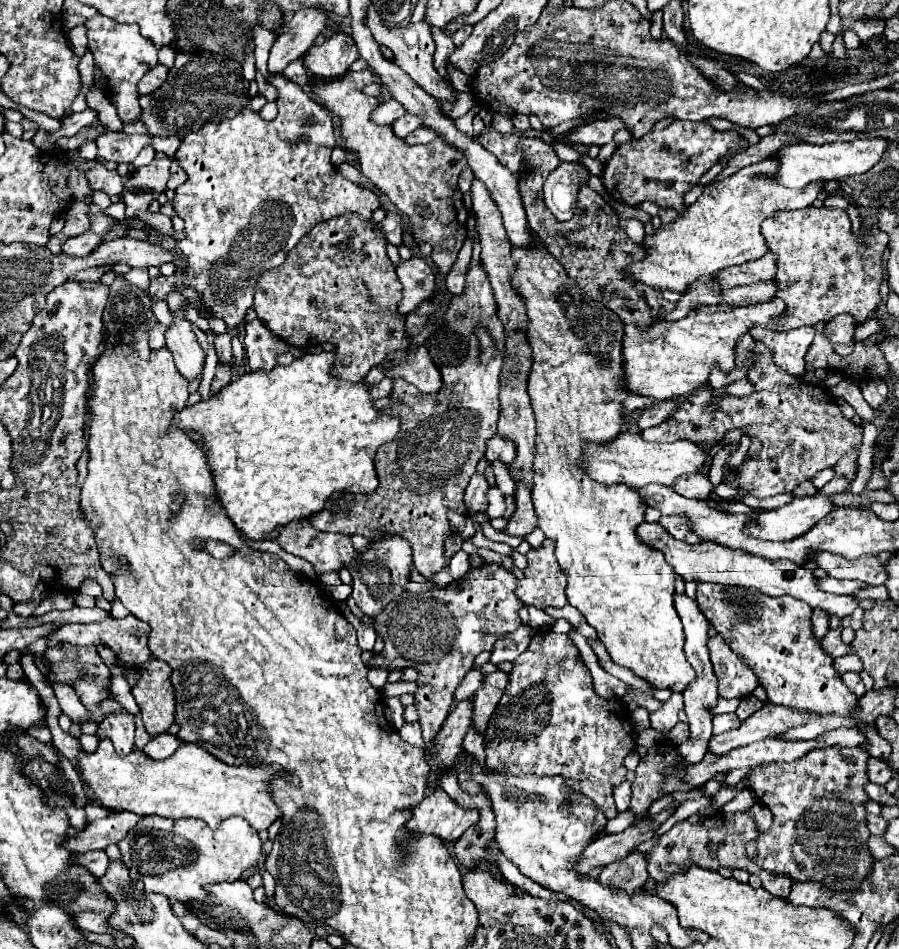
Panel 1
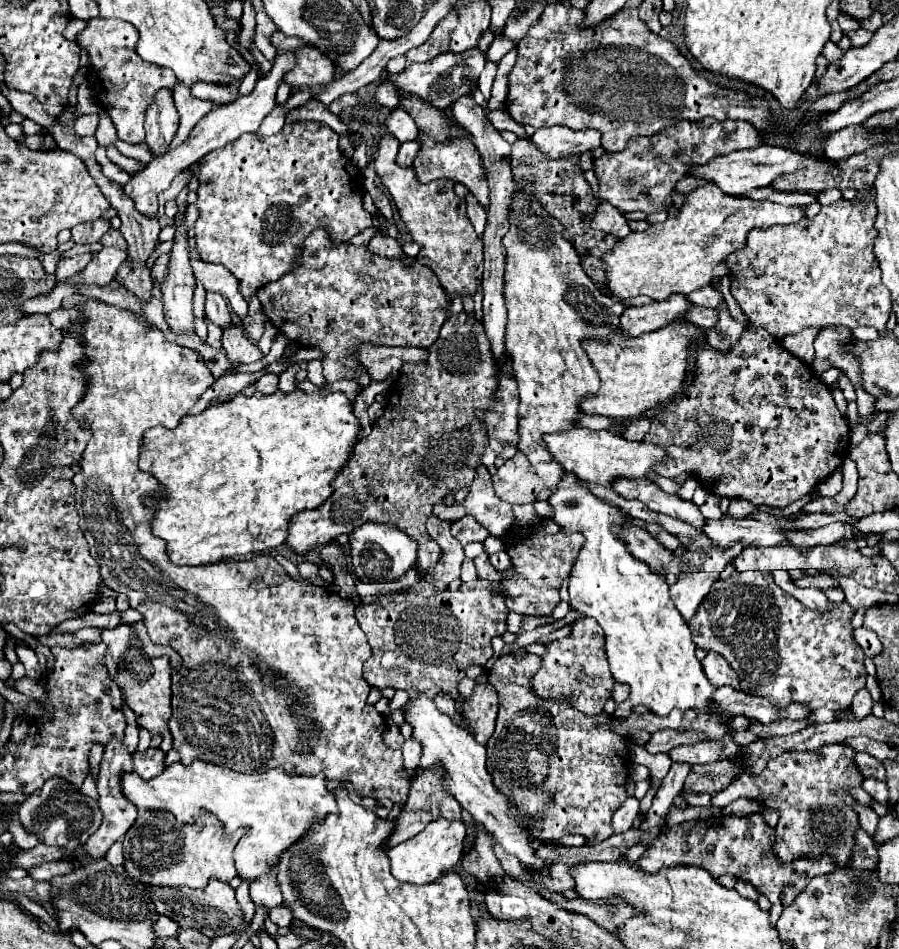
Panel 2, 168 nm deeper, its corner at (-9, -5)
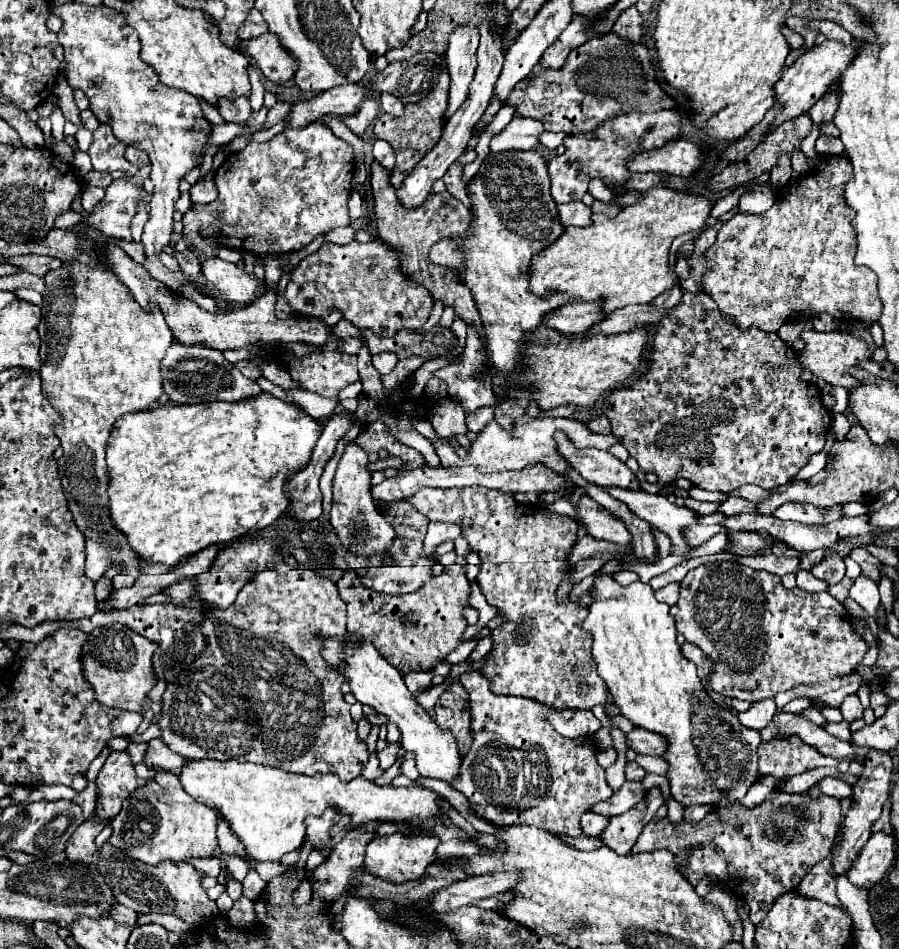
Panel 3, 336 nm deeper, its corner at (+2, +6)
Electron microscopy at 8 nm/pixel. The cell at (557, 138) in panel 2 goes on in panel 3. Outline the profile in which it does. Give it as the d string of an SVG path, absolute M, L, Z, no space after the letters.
M514 118L500 134L490 140L490 150L532 150L538 148L538 134L544 132L532 118Z

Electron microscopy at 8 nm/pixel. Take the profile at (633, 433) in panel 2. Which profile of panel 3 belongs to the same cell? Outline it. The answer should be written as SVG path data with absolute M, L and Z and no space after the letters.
M600 416L600 418L594 418L588 422L588 428L592 432L600 432L600 434L610 434L610 424L608 424L608 418L606 416Z

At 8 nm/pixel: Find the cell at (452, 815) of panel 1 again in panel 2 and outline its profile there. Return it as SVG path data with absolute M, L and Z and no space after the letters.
M437 819L431 821L419 835L389 847L387 855L391 859L391 871L395 879L415 883L415 885L425 885L429 881L435 881L445 869L453 869L455 863L461 859L465 851L465 839L467 839L467 825L459 821L447 821L447 819Z

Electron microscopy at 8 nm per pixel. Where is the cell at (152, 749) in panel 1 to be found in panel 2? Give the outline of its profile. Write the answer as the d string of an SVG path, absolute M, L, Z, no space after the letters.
M149 747L145 753L135 753L135 771L139 771L139 775L143 779L151 779L157 777L163 769L165 769L165 751L161 749L153 749Z

